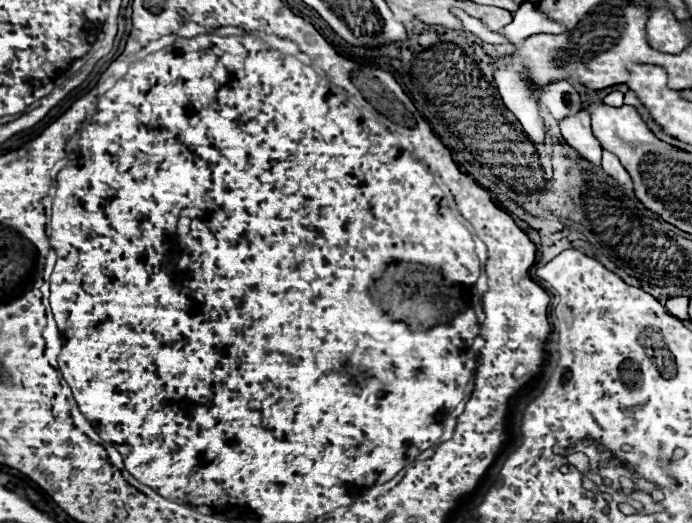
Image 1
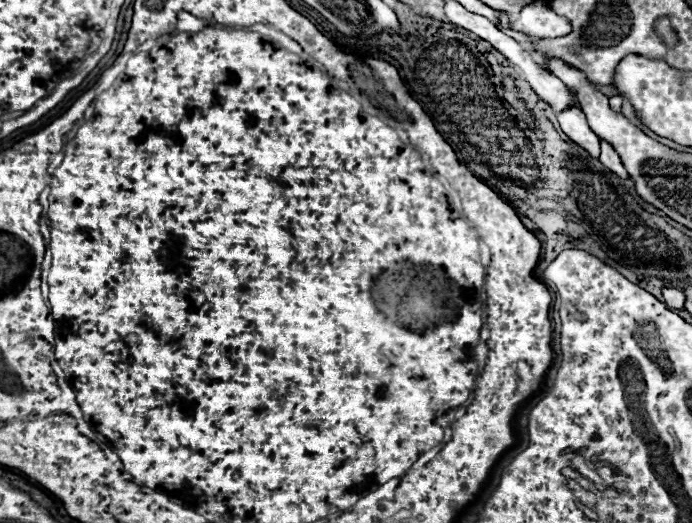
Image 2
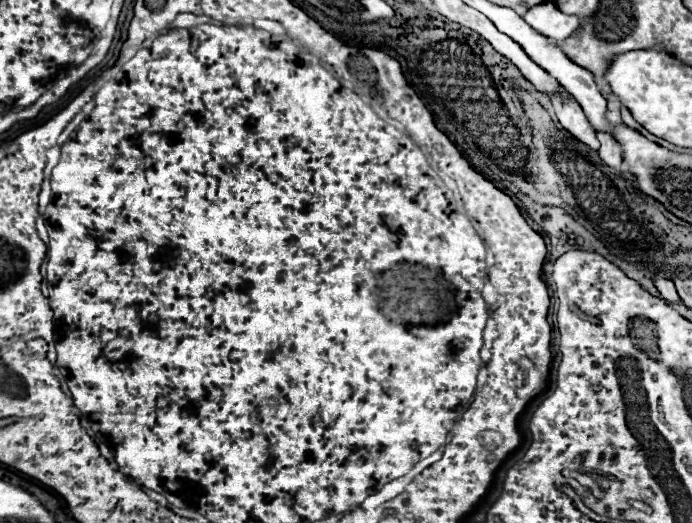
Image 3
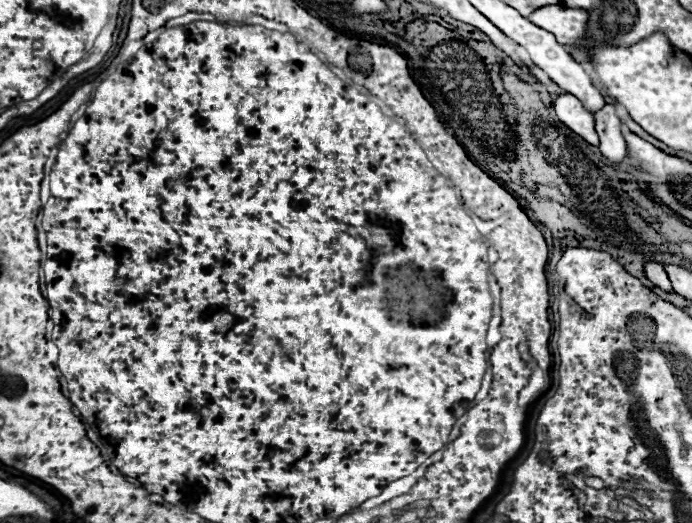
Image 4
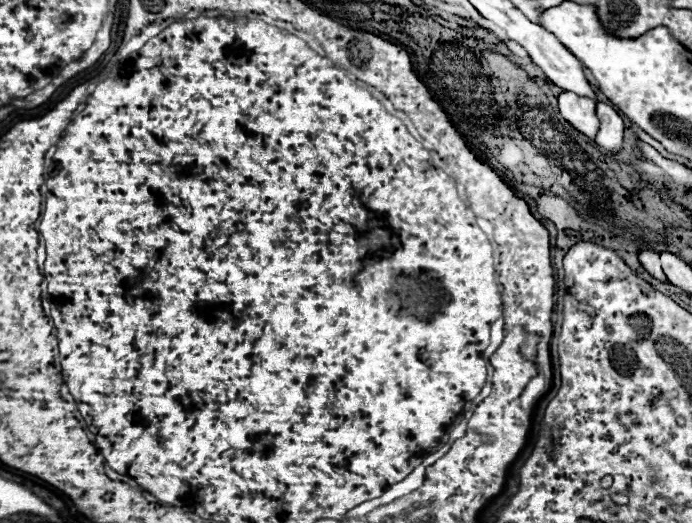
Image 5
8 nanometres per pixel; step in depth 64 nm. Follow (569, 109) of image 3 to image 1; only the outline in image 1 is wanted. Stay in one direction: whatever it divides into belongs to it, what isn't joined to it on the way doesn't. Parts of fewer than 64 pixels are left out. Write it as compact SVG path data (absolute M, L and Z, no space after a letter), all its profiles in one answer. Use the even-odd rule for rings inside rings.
M586 110L560 120L560 130L564 140L572 148L576 148L586 160L592 160L592 164L600 164L602 146L590 130L590 114Z

